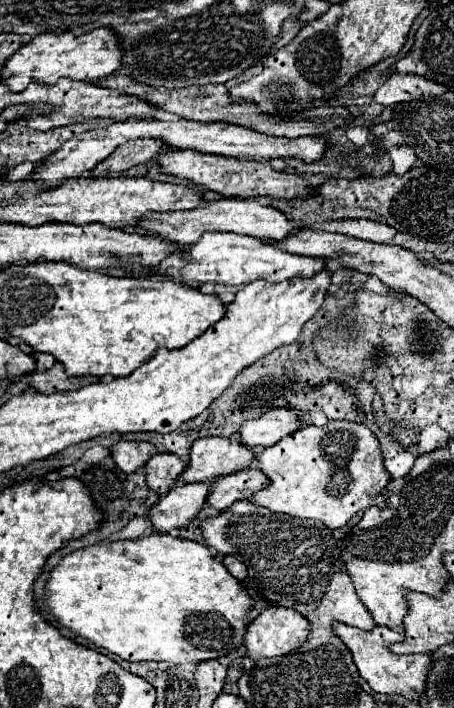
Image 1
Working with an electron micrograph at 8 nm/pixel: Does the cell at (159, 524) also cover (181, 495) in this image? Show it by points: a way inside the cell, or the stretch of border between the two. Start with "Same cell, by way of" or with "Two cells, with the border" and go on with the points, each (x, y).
Same cell, by way of (162, 523)

